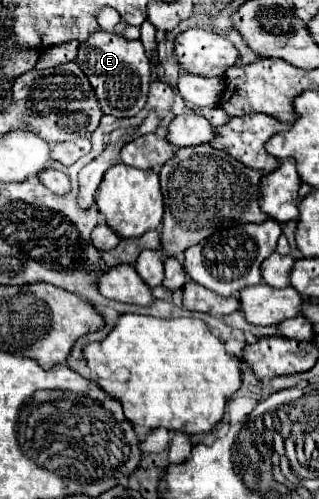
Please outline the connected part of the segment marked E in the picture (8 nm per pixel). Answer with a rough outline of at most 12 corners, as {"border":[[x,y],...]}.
{"border":[[96,30],[76,62],[104,114],[142,110],[150,58],[140,40]]}

